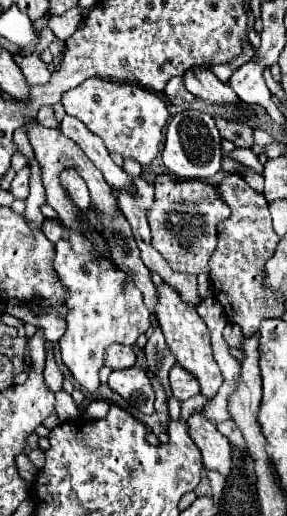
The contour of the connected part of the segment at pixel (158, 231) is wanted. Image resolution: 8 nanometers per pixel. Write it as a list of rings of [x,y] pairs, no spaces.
[[[167,173],[155,179],[155,203],[147,211],[153,241],[173,271],[179,273],[209,273],[209,259],[217,249],[217,225],[231,215],[231,209],[221,199],[219,189],[205,179],[177,179]]]

